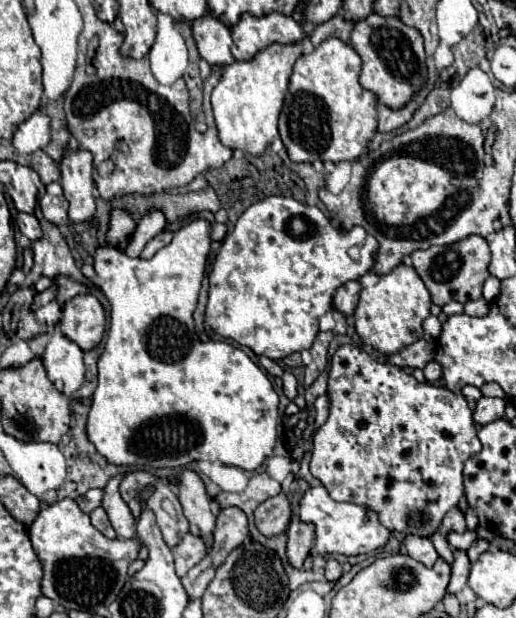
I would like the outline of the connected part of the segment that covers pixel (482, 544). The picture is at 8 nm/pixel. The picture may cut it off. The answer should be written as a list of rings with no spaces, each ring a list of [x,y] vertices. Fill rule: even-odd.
[[[476,539],[476,541],[470,545],[470,549],[468,549],[468,557],[470,557],[470,561],[474,563],[474,561],[478,559],[480,553],[488,551],[488,547],[490,547],[490,543],[488,543],[486,539]]]

